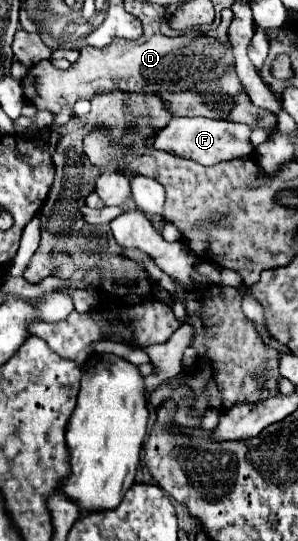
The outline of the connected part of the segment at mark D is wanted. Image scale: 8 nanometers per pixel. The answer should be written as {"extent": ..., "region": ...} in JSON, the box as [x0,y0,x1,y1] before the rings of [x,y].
{"extent":[22,21,234,113],"region":[[[144,21],[144,35],[140,39],[114,39],[102,49],[82,47],[78,63],[74,63],[66,71],[56,69],[50,61],[40,61],[32,65],[22,79],[22,91],[26,101],[32,103],[36,109],[48,109],[52,113],[58,113],[64,105],[74,105],[78,99],[92,99],[110,91],[136,91],[152,95],[152,91],[160,89],[192,89],[200,79],[208,77],[210,73],[216,79],[228,67],[234,65],[232,45],[226,37],[220,37],[220,41],[214,37],[210,39],[212,67],[208,63],[208,55],[204,55],[200,47],[208,47],[206,37],[200,35],[200,31],[186,31],[184,35],[164,39],[160,27],[156,27],[156,21]]]}

